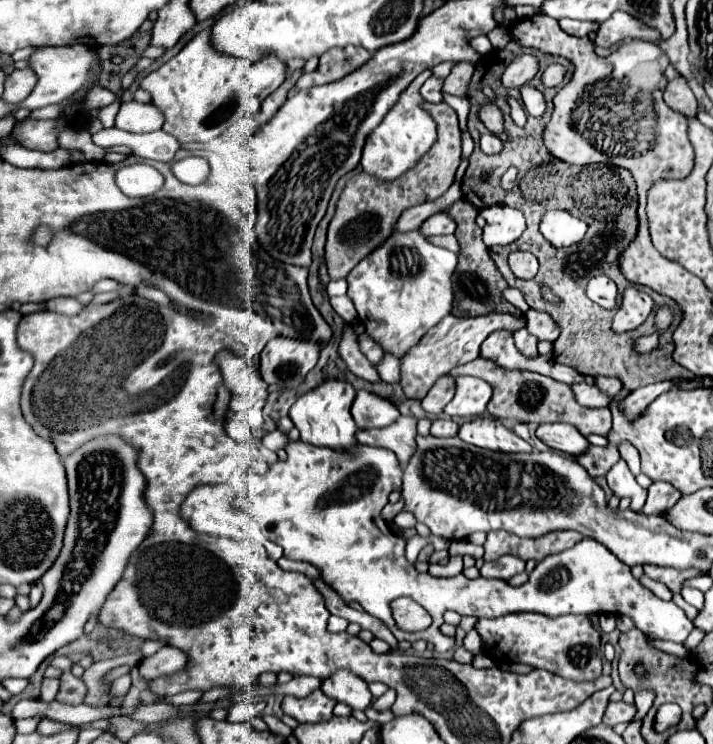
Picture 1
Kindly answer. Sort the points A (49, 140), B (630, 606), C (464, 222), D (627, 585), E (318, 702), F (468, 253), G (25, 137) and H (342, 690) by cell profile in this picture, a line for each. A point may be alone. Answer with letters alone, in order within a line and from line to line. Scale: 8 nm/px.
A G
B D
C F
E
H

